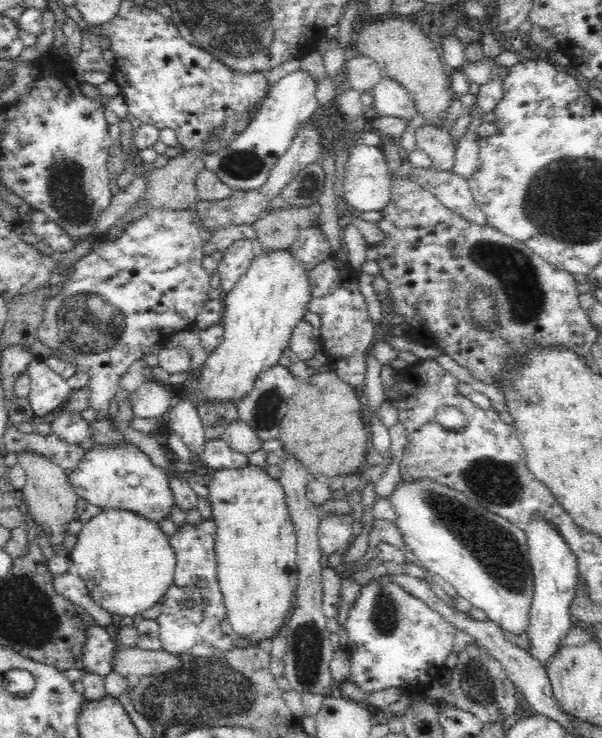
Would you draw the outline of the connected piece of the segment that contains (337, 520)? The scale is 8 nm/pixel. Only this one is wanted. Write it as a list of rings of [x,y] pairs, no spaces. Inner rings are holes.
[[[336,513],[321,517],[318,528],[318,546],[322,555],[329,556],[347,544],[353,536],[352,521],[349,516]]]

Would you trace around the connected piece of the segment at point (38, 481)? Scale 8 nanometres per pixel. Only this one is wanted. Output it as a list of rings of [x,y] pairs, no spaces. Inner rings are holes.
[[[24,450],[17,455],[17,462],[22,465],[26,473],[26,484],[22,491],[29,514],[38,526],[47,528],[47,534],[53,542],[55,552],[60,552],[62,541],[68,535],[66,524],[69,524],[70,520],[77,520],[78,493],[70,484],[67,474],[49,458]]]

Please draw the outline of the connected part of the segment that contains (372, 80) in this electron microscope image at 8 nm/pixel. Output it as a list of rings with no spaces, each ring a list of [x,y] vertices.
[[[352,52],[343,69],[351,88],[358,92],[371,92],[383,77],[378,63],[369,56]]]

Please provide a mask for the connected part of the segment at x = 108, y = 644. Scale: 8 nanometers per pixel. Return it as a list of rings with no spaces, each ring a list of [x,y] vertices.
[[[97,625],[89,627],[87,642],[82,644],[83,668],[104,679],[113,672],[112,660],[114,648],[117,647],[118,644],[112,641],[105,627]]]

